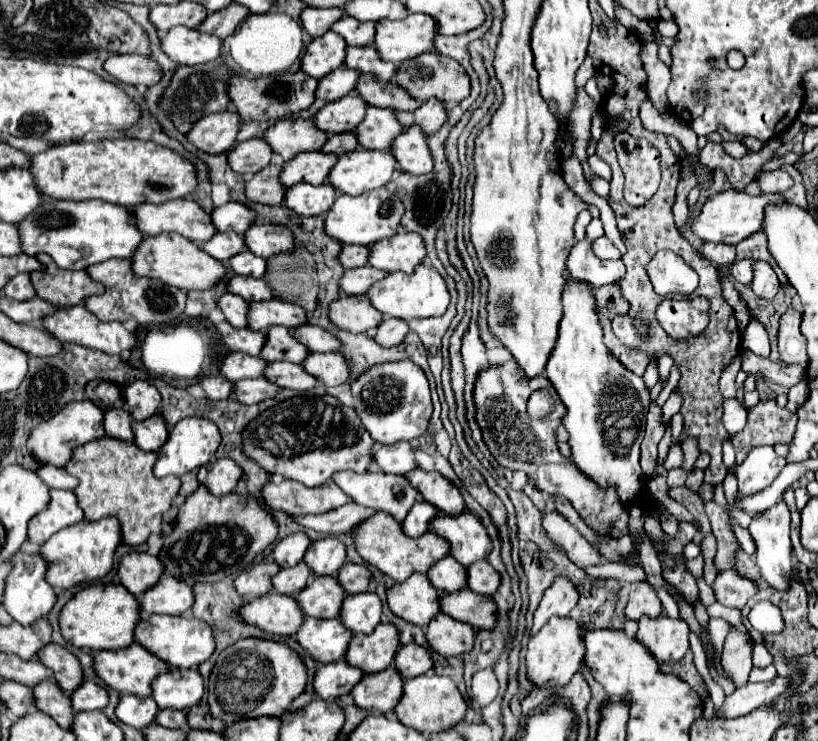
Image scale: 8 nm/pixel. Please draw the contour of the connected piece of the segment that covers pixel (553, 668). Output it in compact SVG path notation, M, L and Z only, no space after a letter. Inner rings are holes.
M552 616L548 624L530 638L528 642L528 654L526 654L526 664L528 664L528 678L538 684L538 686L552 686L558 682L558 686L564 686L572 674L580 668L580 662L584 658L584 626L578 624L572 618L562 618L562 616Z

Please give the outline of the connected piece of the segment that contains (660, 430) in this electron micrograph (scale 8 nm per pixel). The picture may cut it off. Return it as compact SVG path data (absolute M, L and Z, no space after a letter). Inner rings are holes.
M656 400L650 402L648 410L648 422L646 422L646 436L642 440L642 470L644 472L654 472L656 470L656 446L664 436L664 424L662 424L662 408L656 404Z

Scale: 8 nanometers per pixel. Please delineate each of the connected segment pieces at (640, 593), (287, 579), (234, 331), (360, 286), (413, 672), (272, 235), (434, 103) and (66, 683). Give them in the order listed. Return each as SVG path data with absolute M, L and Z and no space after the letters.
M632 582L630 588L630 600L626 604L626 616L630 620L638 620L640 616L660 616L662 614L662 602L656 594L656 590L648 582Z
M302 560L300 564L296 564L296 568L284 568L284 570L280 570L278 576L272 578L272 584L274 584L274 588L280 594L298 596L296 590L302 590L308 584L310 576L312 576L312 572L308 572L308 564L304 564L304 560Z
M220 322L216 326L216 332L232 352L238 350L250 356L260 356L260 348L264 348L264 332L252 332L250 328L240 330L228 322Z
M362 266L362 268L356 268L356 270L346 270L346 274L342 276L340 280L340 290L344 294L352 294L352 296L358 296L358 294L366 294L368 288L382 280L388 272L382 272L382 270L376 270L372 266Z
M418 644L400 646L400 650L396 652L396 658L394 658L394 664L396 664L396 670L404 678L428 674L434 668L434 660L432 660L430 650L424 646L418 646Z
M278 224L250 226L244 240L248 250L262 258L274 256L276 252L292 252L292 232L288 232L288 228L280 228Z
M426 100L414 112L396 112L396 116L400 124L404 126L418 124L430 136L432 132L438 132L444 126L444 120L448 120L448 108L440 100Z
M50 642L48 646L44 646L38 652L38 658L40 658L40 662L44 666L52 668L58 686L66 694L72 694L74 688L80 686L80 682L82 682L82 666L80 666L80 660L72 652L68 652L66 648Z

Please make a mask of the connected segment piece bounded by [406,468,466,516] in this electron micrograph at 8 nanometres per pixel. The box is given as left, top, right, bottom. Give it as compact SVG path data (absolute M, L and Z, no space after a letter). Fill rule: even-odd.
M416 468L406 478L424 496L424 500L434 504L440 512L444 512L448 516L458 516L460 510L466 508L460 490L442 474L424 472L424 470Z

